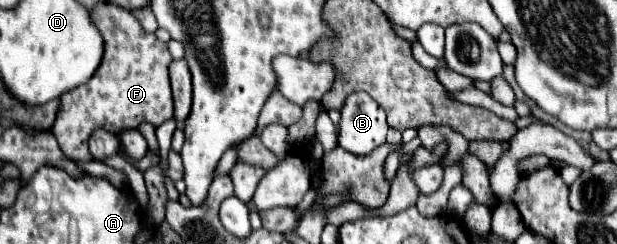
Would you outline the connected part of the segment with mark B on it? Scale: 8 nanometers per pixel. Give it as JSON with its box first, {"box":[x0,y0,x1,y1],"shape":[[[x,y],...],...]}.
{"box":[339,92,387,156],"shape":[[[353,92],[341,108],[339,146],[365,156],[385,142],[387,128],[383,108],[365,92]]]}

